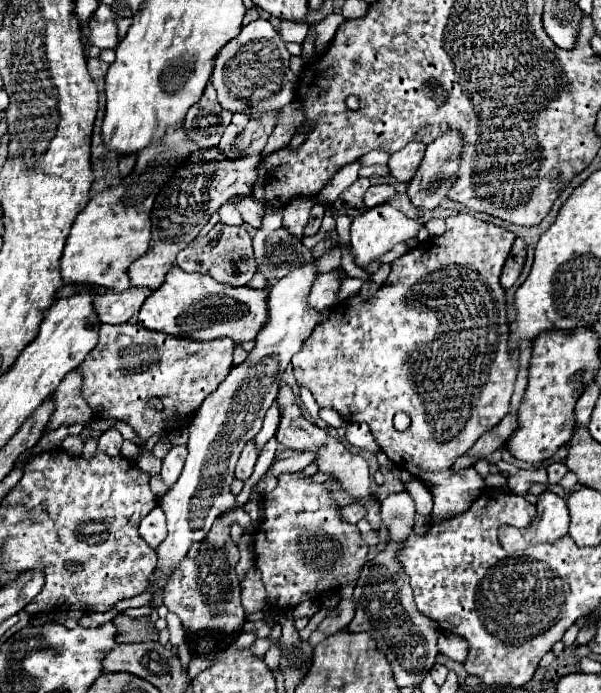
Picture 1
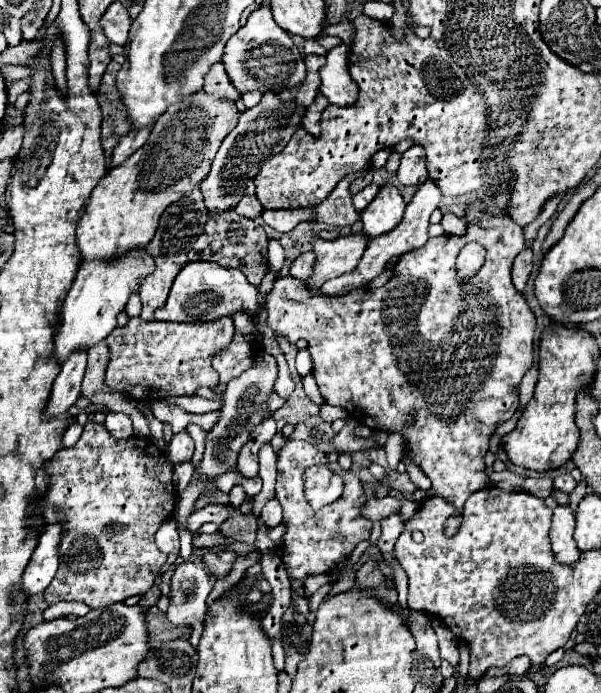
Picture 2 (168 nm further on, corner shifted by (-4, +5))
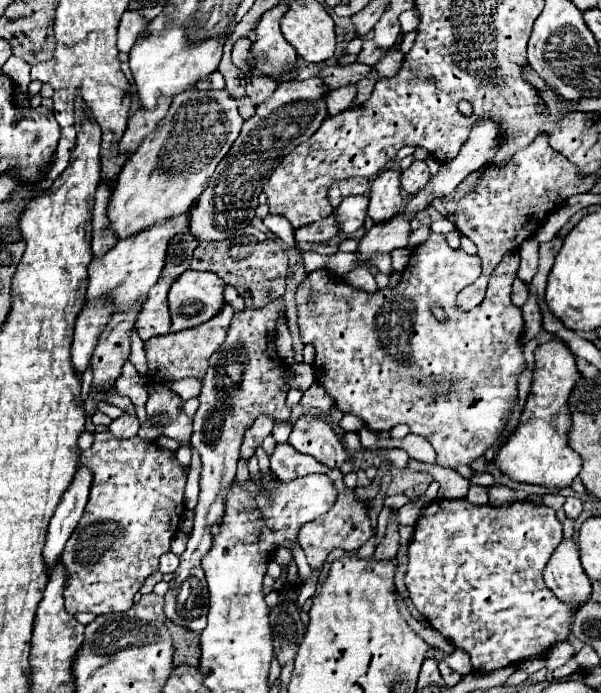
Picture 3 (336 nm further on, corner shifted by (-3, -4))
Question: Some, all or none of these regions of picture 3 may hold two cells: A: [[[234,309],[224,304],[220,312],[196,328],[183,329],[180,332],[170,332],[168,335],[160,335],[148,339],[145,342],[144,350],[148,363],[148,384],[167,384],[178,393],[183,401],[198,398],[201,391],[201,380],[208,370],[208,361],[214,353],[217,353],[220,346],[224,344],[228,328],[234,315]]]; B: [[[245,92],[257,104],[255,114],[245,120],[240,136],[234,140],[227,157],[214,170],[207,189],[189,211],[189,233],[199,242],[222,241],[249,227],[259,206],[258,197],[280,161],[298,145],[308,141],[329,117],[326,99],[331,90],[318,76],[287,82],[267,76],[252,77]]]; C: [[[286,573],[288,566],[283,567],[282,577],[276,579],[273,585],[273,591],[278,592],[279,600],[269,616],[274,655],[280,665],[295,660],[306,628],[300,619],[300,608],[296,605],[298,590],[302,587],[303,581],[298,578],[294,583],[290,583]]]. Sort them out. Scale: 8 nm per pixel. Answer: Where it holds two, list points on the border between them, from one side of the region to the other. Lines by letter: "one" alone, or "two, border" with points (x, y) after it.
A: two, border (200, 380), (193, 376), (188, 376), (180, 379), (170, 379), (166, 383)
B: two, border (279, 82), (273, 93), (257, 104)
C: one

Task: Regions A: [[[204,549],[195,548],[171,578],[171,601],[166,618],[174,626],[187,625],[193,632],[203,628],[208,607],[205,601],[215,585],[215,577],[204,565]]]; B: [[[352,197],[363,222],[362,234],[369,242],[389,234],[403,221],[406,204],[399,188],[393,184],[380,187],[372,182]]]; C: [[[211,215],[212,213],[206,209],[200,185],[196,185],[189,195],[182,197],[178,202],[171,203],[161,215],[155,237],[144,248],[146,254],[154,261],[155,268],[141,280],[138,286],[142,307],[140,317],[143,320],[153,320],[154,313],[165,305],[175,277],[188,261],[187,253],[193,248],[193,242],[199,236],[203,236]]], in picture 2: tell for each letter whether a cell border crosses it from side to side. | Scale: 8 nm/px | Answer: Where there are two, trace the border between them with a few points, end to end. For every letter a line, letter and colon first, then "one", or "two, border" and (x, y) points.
A: one
B: two, border (380, 187), (372, 200), (361, 212)
C: one

